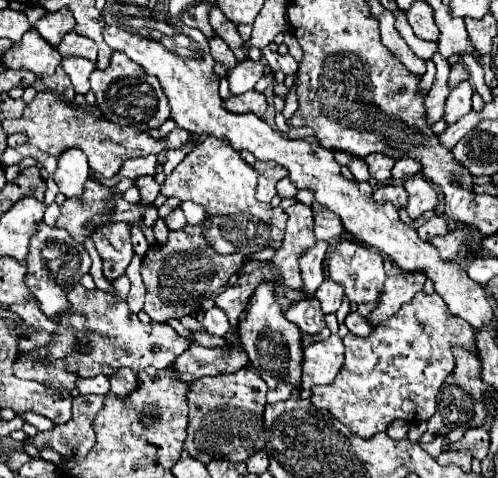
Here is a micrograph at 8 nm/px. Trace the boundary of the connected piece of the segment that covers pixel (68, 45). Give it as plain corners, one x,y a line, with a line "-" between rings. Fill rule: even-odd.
68,32
60,46
58,52
62,56
80,56
80,58
88,58
90,62
96,62
96,54
98,54
98,46
94,40
90,40
88,36
82,36
78,32

